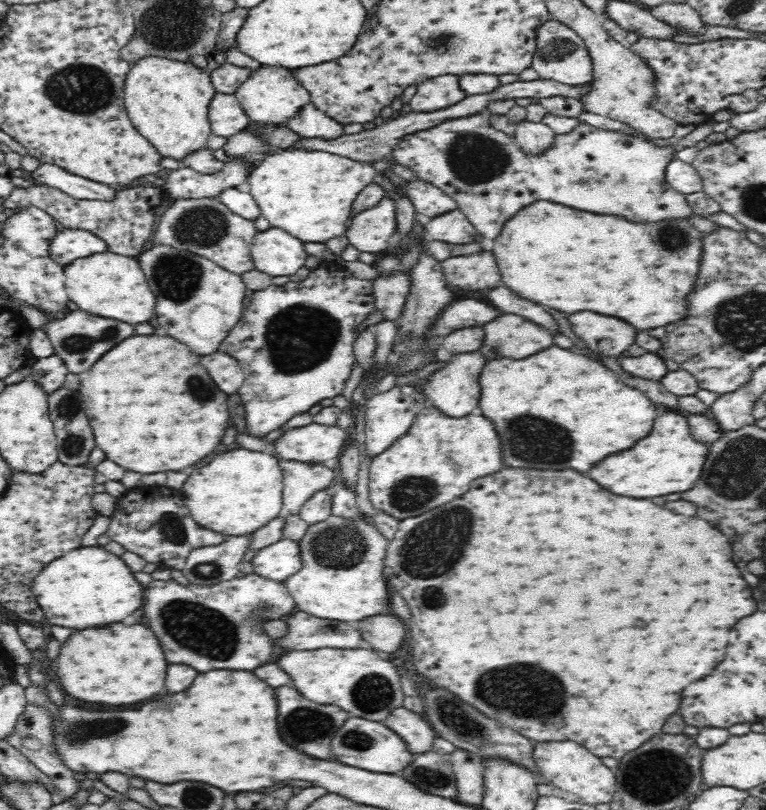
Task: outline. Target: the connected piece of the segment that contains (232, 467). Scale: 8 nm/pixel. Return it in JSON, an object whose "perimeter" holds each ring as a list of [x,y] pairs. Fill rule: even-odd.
{"perimeter":[[[244,448],[234,449],[212,458],[210,464],[194,468],[186,478],[178,494],[182,503],[189,508],[191,516],[198,525],[226,535],[241,535],[255,532],[271,520],[283,514],[282,504],[283,473],[277,458],[269,451],[252,451]]]}

